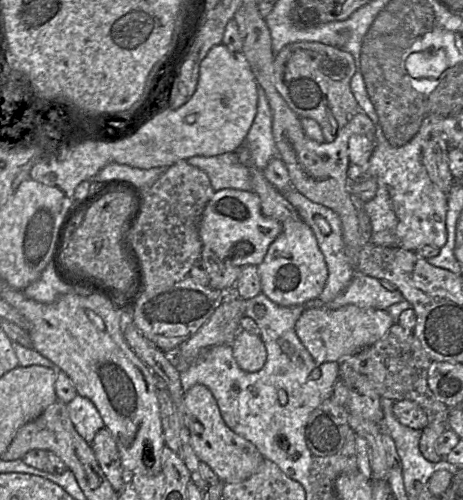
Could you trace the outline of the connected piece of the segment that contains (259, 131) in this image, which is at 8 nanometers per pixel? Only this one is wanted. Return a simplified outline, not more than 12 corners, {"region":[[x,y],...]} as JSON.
{"region":[[258,84],[254,121],[245,140],[252,164],[263,171],[278,157],[272,111]]}

